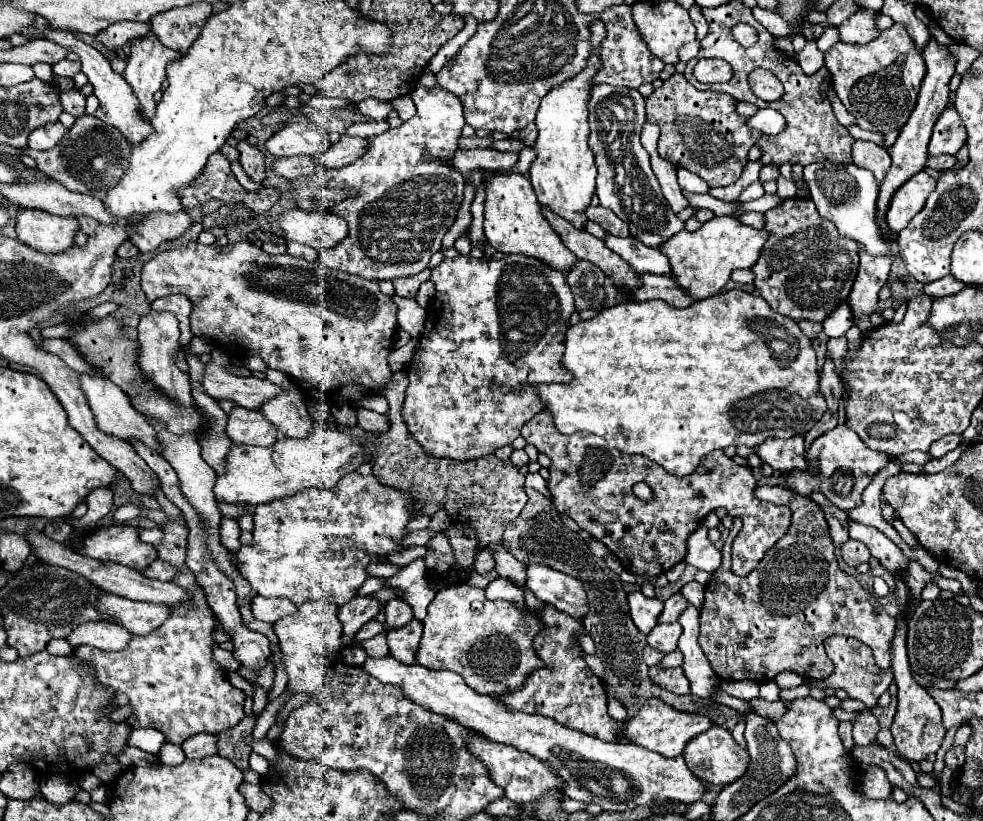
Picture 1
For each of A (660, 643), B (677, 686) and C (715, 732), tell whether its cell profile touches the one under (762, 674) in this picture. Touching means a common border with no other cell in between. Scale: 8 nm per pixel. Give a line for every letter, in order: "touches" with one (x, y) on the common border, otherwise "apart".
A: apart
B: apart
C: apart

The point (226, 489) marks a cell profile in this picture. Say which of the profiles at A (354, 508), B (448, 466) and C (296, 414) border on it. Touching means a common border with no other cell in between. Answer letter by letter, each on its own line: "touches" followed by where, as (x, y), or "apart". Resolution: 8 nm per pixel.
A: touches (305, 488)
B: touches (367, 451)
C: touches (297, 438)

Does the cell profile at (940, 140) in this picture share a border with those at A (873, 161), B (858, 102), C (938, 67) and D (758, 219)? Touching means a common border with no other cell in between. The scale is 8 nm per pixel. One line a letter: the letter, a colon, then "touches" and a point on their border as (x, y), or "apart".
A: apart
B: apart
C: touches (932, 129)
D: apart

